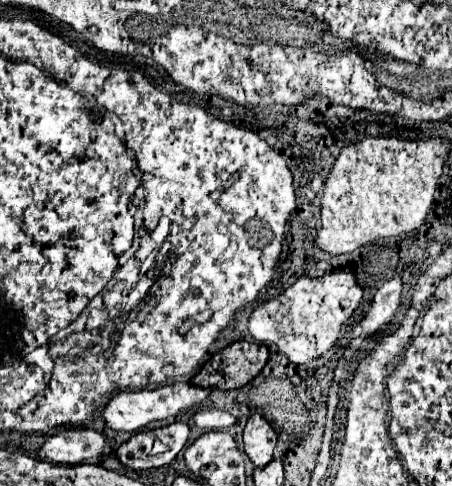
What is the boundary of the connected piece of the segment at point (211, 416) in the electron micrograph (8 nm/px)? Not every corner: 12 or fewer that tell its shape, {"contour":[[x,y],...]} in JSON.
{"contour":[[200,410],[194,424],[204,432],[224,430],[234,416],[222,410]]}

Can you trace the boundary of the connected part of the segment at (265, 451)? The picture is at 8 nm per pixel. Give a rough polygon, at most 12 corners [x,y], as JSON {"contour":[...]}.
{"contour":[[260,414],[244,428],[244,452],[254,466],[272,460],[274,428]]}

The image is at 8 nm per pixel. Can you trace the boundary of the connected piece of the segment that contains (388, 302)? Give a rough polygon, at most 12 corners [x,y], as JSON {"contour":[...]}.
{"contour":[[400,276],[384,282],[370,310],[354,326],[354,338],[374,336],[400,304]]}

